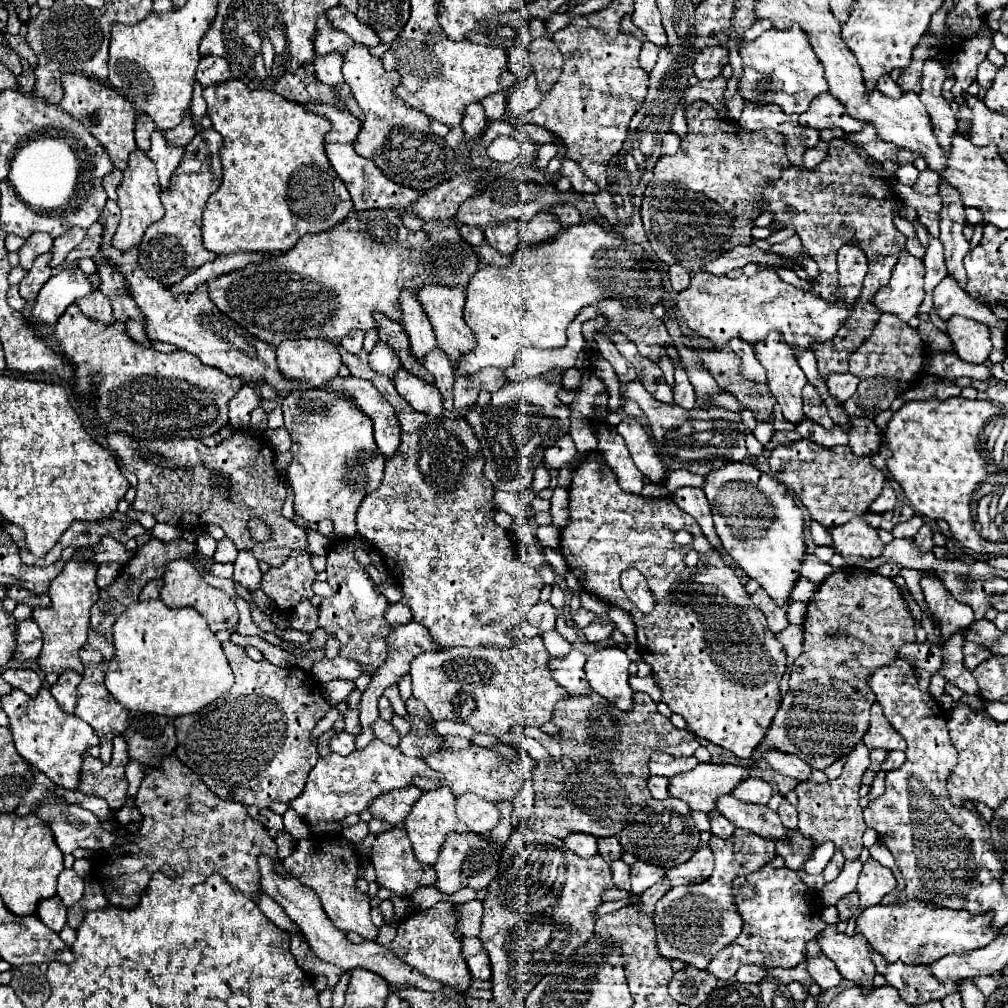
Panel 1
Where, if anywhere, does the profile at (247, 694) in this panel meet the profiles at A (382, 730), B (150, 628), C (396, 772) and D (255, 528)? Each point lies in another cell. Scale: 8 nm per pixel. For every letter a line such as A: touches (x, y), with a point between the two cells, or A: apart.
A: apart
B: touches (223, 693)
C: touches (306, 780)
D: apart

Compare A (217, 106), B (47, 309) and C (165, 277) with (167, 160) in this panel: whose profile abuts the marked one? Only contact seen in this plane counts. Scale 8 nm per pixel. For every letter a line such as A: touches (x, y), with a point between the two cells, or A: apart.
A: apart
B: apart
C: touches (174, 170)

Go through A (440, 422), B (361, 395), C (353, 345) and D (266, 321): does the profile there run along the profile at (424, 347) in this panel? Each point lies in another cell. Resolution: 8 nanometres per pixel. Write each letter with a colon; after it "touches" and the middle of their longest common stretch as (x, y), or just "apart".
A: apart
B: apart
C: apart
D: touches (399, 301)

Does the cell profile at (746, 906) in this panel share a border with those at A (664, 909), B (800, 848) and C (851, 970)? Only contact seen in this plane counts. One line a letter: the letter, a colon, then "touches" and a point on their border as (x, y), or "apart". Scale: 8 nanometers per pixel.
A: touches (735, 939)
B: touches (790, 869)
C: touches (820, 932)

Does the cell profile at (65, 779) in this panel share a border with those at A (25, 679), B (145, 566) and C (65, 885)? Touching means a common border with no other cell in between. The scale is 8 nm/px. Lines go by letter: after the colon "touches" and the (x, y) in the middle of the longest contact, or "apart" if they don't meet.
A: touches (28, 694)
B: touches (88, 725)
C: apart

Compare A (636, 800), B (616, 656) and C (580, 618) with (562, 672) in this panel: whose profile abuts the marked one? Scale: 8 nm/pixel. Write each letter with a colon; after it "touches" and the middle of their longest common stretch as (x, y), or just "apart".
A: touches (580, 695)
B: touches (585, 675)
C: apart

